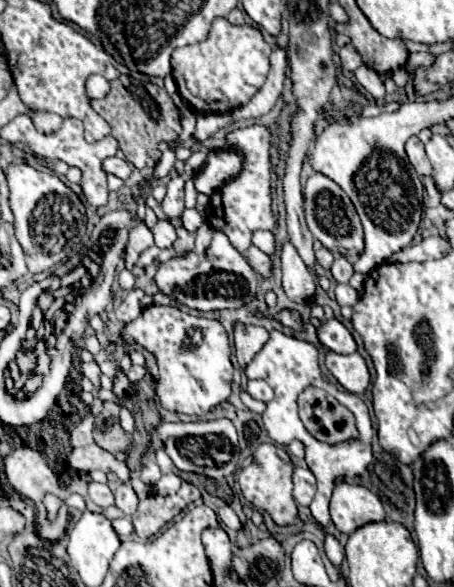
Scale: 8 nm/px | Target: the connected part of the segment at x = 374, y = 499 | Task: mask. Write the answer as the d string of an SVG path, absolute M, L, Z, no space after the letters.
M339 482L337 490L333 490L329 510L335 528L345 534L353 534L365 524L383 522L387 518L377 494L373 494L365 486L347 482Z

